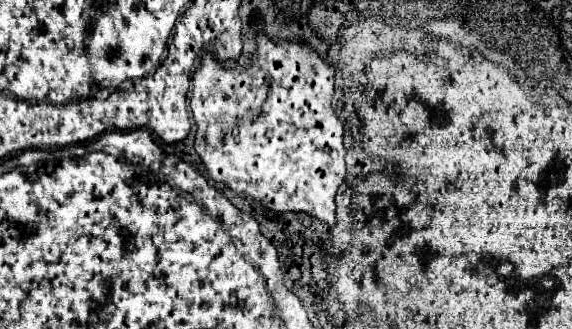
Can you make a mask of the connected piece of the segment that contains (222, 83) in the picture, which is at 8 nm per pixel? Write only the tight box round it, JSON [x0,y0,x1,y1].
[191,37,345,225]

